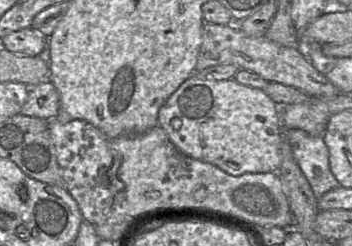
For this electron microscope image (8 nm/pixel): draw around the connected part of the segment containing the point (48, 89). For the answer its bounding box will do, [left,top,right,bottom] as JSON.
[20,82,60,120]

